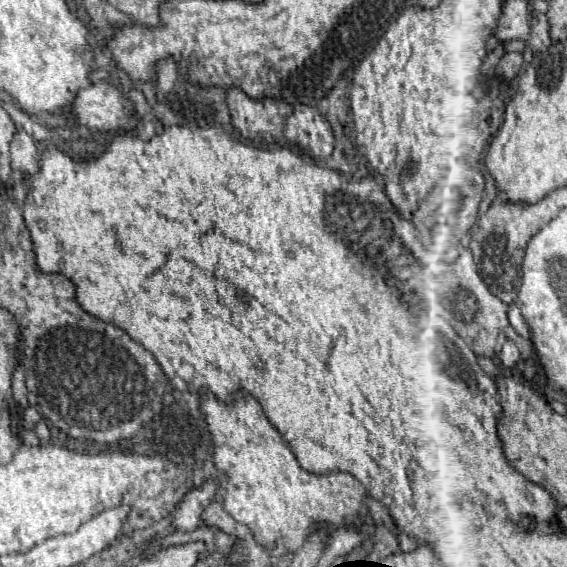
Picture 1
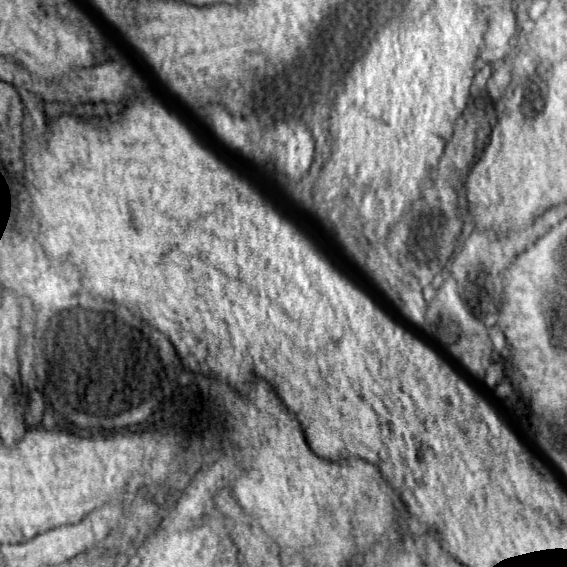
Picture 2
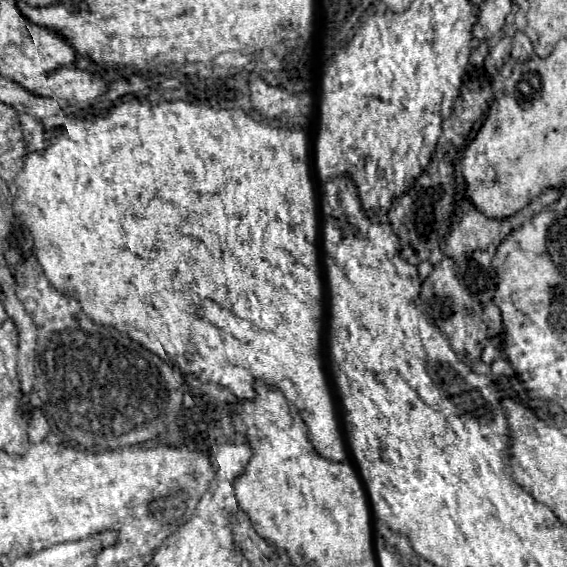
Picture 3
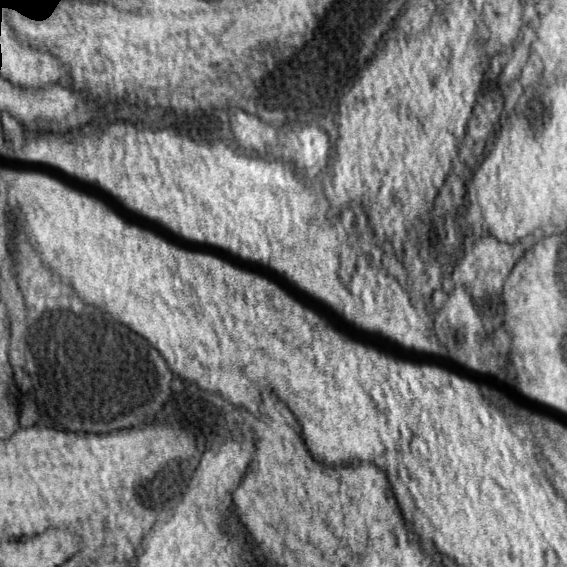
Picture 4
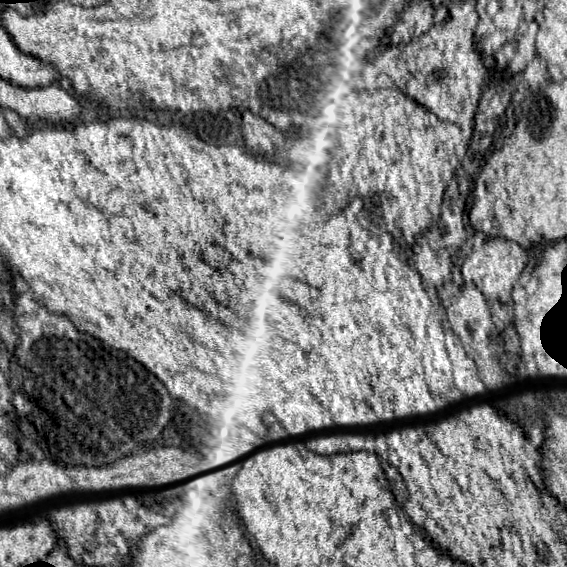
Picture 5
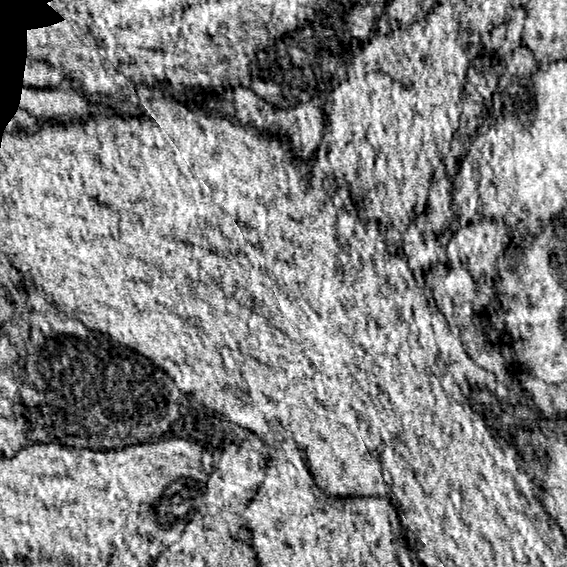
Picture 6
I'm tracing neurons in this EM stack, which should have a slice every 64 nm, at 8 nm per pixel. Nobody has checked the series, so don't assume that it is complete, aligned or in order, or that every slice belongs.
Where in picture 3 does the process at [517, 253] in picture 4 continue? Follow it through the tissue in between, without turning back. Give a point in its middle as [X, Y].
[473, 243]

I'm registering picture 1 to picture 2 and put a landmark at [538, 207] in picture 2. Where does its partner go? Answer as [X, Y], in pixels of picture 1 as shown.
[551, 187]

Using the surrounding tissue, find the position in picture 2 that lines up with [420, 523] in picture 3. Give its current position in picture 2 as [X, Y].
[448, 521]

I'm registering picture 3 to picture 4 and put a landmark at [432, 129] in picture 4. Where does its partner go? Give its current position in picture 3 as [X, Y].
[417, 111]

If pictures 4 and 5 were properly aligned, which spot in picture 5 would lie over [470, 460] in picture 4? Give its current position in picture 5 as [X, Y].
[460, 447]

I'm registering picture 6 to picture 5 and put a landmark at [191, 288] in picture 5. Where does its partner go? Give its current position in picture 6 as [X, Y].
[200, 280]

